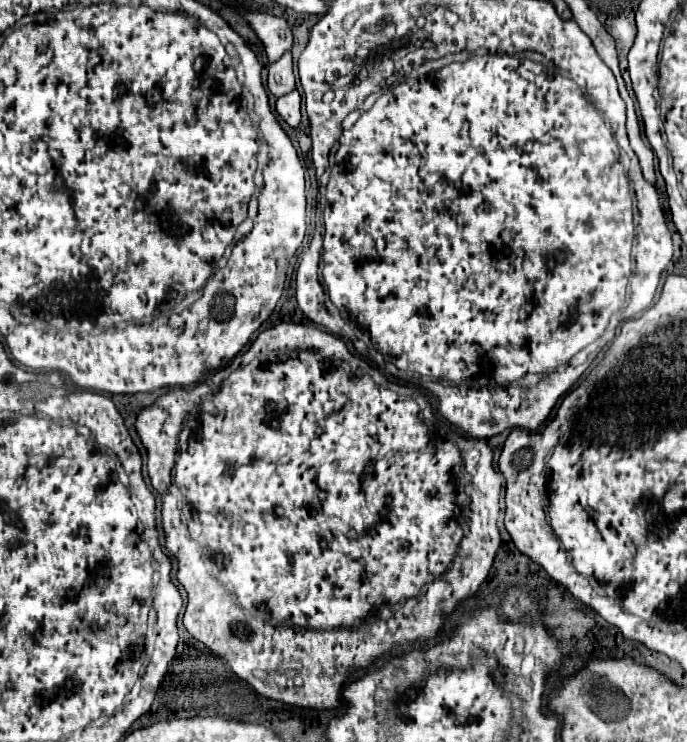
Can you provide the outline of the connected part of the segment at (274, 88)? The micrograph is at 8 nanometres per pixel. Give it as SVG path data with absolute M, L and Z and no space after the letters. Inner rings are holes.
M286 52L280 60L270 64L268 68L268 88L274 96L288 94L294 90L294 74L292 74L292 56Z

